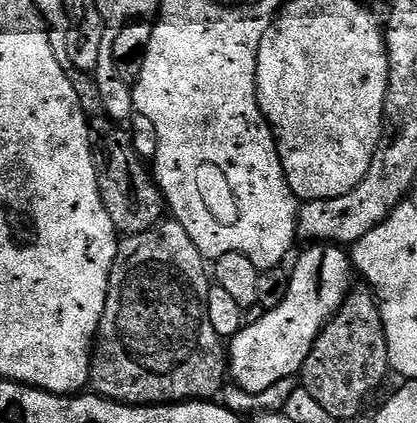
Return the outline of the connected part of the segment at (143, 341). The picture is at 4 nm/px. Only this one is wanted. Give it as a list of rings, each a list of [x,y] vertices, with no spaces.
[[[173,217],[165,218],[141,235],[124,235],[120,239],[116,268],[108,282],[106,309],[94,340],[90,387],[95,394],[130,407],[157,407],[163,403],[212,401],[223,392],[226,347],[214,333],[214,325],[210,325],[210,279],[203,275],[204,266],[205,258]]]

